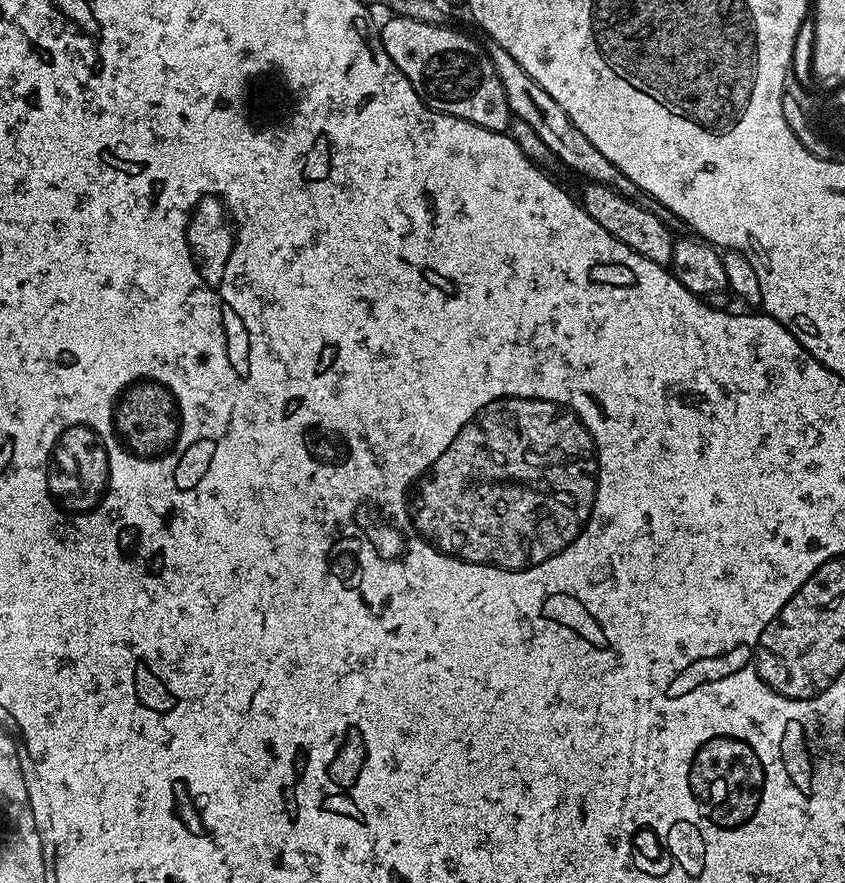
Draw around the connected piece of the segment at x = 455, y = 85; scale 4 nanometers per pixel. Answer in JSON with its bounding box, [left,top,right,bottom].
[378,14,514,132]

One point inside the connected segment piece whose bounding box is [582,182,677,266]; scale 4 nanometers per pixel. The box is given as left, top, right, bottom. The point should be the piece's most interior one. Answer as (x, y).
(625, 219)

